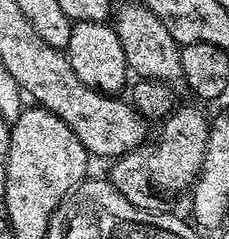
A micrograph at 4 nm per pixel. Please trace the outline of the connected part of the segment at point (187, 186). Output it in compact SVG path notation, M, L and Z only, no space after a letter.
M177 104L172 113L165 117L160 129L151 139L134 151L125 153L111 162L112 185L134 207L148 213L166 213L173 208L172 200L189 192L200 176L202 159L206 155L209 114L199 109L201 106Z

